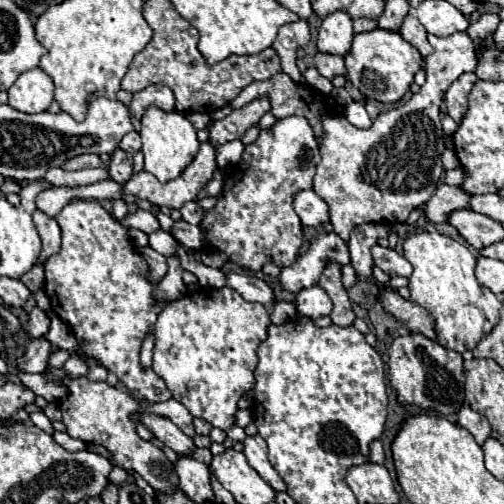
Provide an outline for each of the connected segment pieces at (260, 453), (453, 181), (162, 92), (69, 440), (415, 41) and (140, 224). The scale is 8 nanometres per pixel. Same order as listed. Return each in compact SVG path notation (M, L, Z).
M260 434L256 436L246 436L244 440L244 454L248 458L248 464L274 488L274 490L282 490L286 492L286 484L282 482L282 478L278 478L276 470L270 466L268 456L266 456L266 442Z
M458 166L458 168L454 168L454 170L448 170L448 172L444 174L444 182L450 184L450 186L460 186L460 184L464 182L464 168Z
M152 84L148 88L144 88L142 92L136 92L130 104L130 112L132 116L136 116L138 120L144 116L146 108L156 106L164 112L172 112L174 110L174 94L168 86L160 86L160 84Z
M54 432L54 440L64 448L64 450L84 450L86 448L86 442L82 440L76 440L64 432Z
M408 14L406 18L404 18L404 22L402 22L402 26L400 26L400 36L406 40L406 42L410 42L422 56L426 56L426 54L430 54L430 50L434 50L430 44L428 44L428 40L426 40L426 28L418 22L418 18L414 18L412 14Z
M136 210L134 214L128 214L128 218L122 220L124 226L132 226L132 228L138 228L146 234L152 234L156 230L160 230L160 224L158 224L158 218L146 210Z

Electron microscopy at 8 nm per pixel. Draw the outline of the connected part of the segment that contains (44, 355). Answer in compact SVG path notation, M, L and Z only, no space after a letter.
M46 338L32 340L26 354L16 362L16 370L26 370L32 374L46 370L50 352L52 352L52 346L50 346L50 342L46 342Z

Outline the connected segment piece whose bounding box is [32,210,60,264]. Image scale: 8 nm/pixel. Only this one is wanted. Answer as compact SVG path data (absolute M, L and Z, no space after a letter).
M36 210L32 214L34 224L38 228L38 234L42 238L42 252L38 258L38 264L44 264L52 254L56 254L60 250L60 230L58 230L58 222L54 222L54 218L46 216L44 212Z

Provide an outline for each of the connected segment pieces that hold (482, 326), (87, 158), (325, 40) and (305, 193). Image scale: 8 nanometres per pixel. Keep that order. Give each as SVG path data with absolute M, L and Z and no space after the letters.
M436 230L408 234L404 242L404 256L414 266L414 272L408 278L410 302L430 312L438 342L456 352L474 350L476 344L498 324L502 308L502 300L478 284L474 276L476 258L466 246L438 234Z
M80 154L62 164L64 170L84 170L84 168L96 168L96 166L104 166L96 154Z
M334 12L324 18L318 30L318 52L324 54L338 54L346 56L350 52L354 32L352 32L352 18L346 12Z
M302 190L294 198L294 210L304 226L324 226L330 220L326 202L314 190Z

